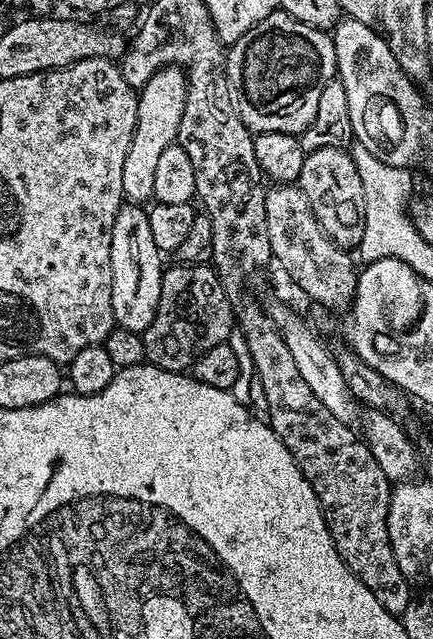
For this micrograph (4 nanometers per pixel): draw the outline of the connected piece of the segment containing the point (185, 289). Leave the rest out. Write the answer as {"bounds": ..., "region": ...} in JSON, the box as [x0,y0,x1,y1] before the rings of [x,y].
{"bounds":[143,264,234,372],"region":[[[173,264],[161,275],[159,308],[155,320],[151,320],[143,335],[145,357],[164,370],[185,372],[196,362],[198,354],[207,348],[215,348],[215,344],[229,342],[229,333],[234,330],[233,306],[212,265]]]}

